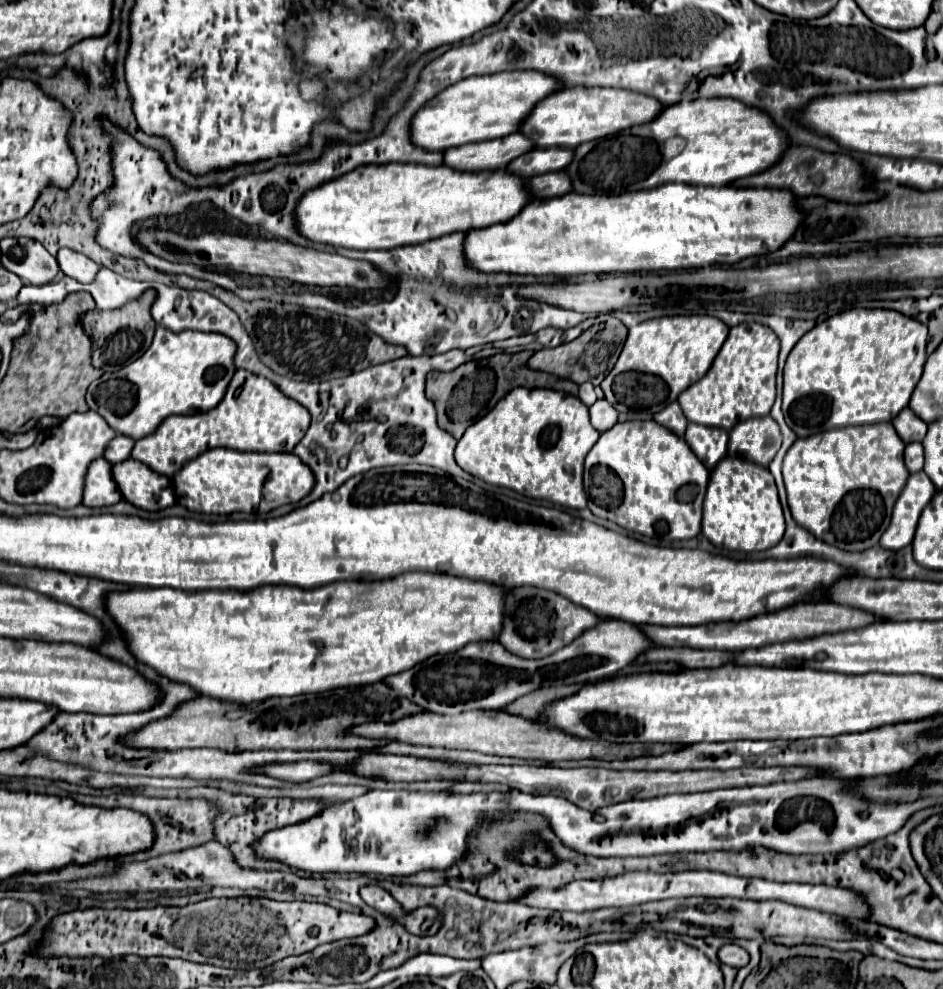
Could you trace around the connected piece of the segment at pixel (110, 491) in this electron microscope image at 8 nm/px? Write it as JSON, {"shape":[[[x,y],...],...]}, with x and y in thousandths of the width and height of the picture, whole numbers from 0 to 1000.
{"shape":[[[104,463],[93,471],[91,489],[89,489],[89,506],[87,510],[98,514],[108,514],[127,508],[127,497],[123,495],[123,487],[119,487],[119,469],[112,463]]]}

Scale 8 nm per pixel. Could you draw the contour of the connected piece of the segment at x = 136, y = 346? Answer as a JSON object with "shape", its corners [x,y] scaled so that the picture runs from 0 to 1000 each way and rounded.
{"shape":[[[155,293],[146,303],[140,303],[123,313],[98,313],[87,322],[87,330],[91,332],[95,344],[100,344],[100,356],[98,356],[98,368],[110,376],[123,376],[136,366],[142,366],[157,354],[161,348],[165,326],[159,317],[161,305],[165,303],[165,293]]]}

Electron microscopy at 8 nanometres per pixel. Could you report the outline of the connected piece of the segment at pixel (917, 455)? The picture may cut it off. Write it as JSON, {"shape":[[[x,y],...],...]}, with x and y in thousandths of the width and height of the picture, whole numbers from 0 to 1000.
{"shape":[[[967,447],[967,449],[961,451],[959,467],[961,467],[961,473],[963,473],[965,479],[978,475],[978,471],[980,471],[980,453],[978,453],[976,447]]]}

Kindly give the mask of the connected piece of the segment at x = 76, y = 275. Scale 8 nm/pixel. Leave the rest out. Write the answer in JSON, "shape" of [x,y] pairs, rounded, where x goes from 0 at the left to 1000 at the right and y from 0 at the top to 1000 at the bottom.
{"shape":[[[66,251],[66,253],[62,255],[59,263],[62,263],[64,273],[66,273],[70,279],[74,279],[74,281],[78,281],[78,283],[83,283],[83,285],[87,285],[87,287],[98,285],[100,279],[104,277],[104,273],[106,273],[106,269],[104,269],[100,263],[95,263],[93,259],[85,257],[85,255],[72,253],[72,251]]]}

